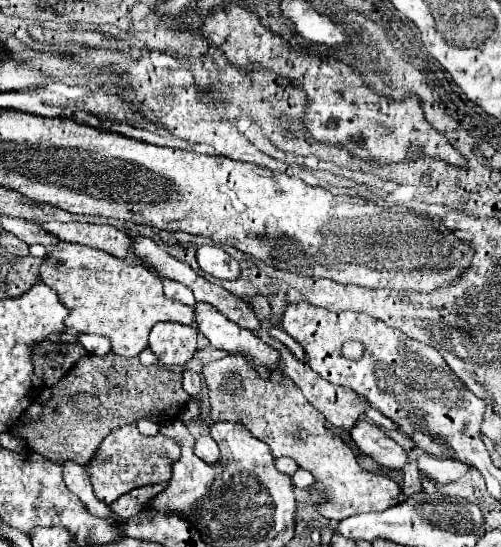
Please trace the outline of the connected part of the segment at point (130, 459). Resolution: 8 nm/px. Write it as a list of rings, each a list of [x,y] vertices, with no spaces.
[[[132,423],[112,431],[100,443],[96,455],[86,465],[86,471],[96,497],[106,505],[112,505],[120,495],[136,487],[152,485],[152,483],[168,483],[172,477],[172,465],[174,461],[178,461],[178,457],[180,457],[180,445],[174,439],[168,439],[166,435],[160,433],[154,437],[146,437]]]

